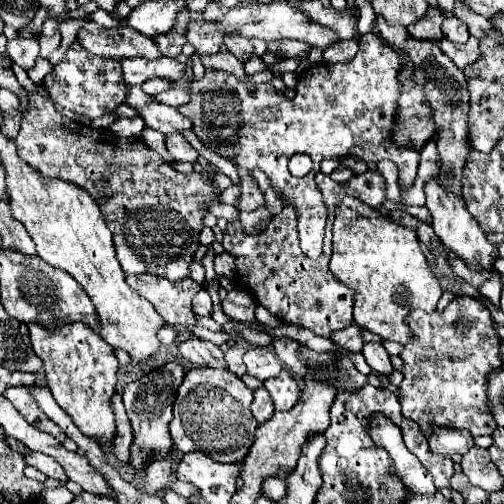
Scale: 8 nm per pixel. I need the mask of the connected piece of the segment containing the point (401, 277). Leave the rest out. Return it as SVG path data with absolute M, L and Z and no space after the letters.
M346 196L336 208L330 270L342 284L358 292L354 322L382 340L400 344L411 341L413 334L407 325L412 324L410 310L424 308L426 312L434 312L442 296L440 282L428 268L416 232L352 196Z

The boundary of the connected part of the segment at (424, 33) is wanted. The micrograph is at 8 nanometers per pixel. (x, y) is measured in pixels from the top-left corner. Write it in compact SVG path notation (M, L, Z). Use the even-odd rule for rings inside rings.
M430 8L424 18L420 18L416 24L410 24L406 30L412 38L418 38L418 40L440 40L442 20L444 20L442 12L438 8Z

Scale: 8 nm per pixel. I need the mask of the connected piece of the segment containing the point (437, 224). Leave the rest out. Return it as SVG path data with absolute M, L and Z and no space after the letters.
M436 178L428 180L424 184L424 192L426 192L426 208L430 210L434 222L432 228L436 232L436 236L450 248L454 250L458 256L462 256L468 266L472 270L490 270L494 256L496 256L496 246L488 242L486 234L482 232L482 228L478 226L478 222L474 220L474 216L466 210L466 202L462 196L446 190Z

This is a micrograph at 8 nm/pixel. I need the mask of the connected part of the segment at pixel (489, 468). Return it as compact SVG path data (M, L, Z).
M472 446L464 456L462 456L462 472L470 478L474 486L480 486L486 492L502 490L502 478L498 478L498 472L488 456L486 448Z

